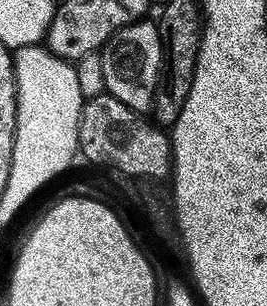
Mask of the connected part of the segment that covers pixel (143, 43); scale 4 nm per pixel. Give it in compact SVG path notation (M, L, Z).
M145 20L123 26L99 51L102 62L104 89L130 109L137 112L151 111L156 95L156 85L160 83L160 71L164 64L164 49L160 39L160 27L155 21Z

